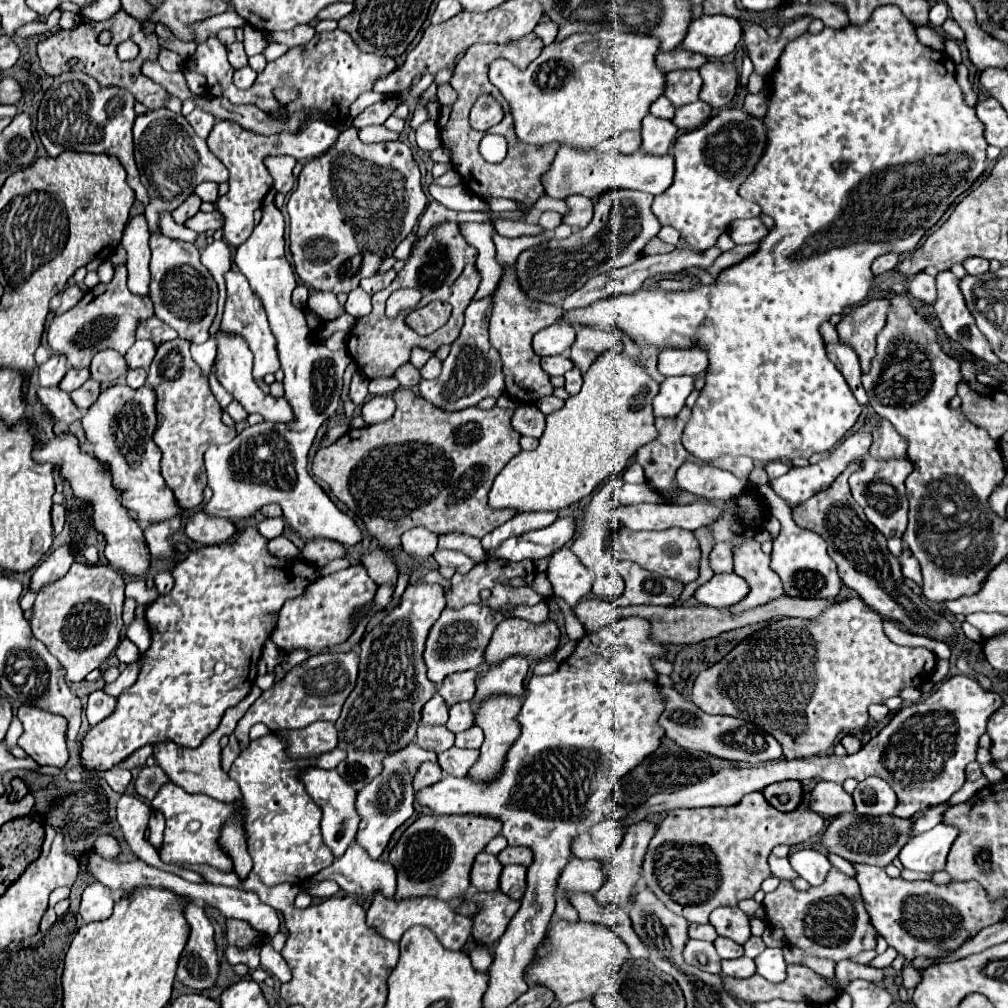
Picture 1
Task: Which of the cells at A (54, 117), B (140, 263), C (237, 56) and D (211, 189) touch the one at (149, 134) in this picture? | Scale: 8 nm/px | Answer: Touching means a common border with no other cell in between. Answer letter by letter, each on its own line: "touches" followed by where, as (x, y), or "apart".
A: touches (136, 163)
B: touches (147, 222)
C: apart
D: touches (205, 181)

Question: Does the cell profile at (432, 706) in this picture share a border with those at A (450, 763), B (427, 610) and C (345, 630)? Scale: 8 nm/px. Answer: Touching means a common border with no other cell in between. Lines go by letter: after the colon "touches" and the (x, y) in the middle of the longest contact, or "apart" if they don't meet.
A: apart
B: touches (424, 705)
C: apart

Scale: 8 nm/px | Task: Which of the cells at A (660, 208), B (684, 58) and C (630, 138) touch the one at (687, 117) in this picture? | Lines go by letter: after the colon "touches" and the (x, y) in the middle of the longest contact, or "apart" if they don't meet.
A: touches (703, 124)
B: apart
C: apart

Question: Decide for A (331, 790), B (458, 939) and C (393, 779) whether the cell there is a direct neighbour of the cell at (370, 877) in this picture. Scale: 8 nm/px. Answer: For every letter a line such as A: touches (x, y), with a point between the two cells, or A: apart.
A: touches (344, 851)
B: touches (384, 896)
C: touches (365, 850)

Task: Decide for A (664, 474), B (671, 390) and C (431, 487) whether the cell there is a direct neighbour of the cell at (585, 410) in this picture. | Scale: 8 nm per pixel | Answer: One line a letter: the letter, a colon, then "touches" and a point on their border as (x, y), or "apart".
A: touches (649, 440)
B: touches (653, 400)
C: touches (492, 485)

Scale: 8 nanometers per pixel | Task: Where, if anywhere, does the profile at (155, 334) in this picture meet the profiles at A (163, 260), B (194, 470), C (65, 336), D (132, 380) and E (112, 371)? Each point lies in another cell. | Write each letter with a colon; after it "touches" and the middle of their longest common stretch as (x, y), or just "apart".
A: touches (166, 324)
B: touches (166, 341)
C: touches (139, 324)
D: apart
E: apart

